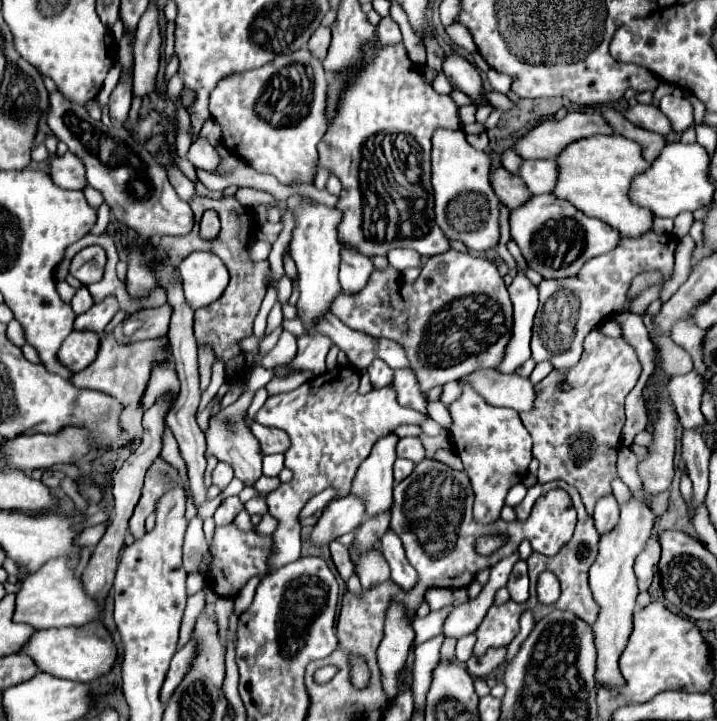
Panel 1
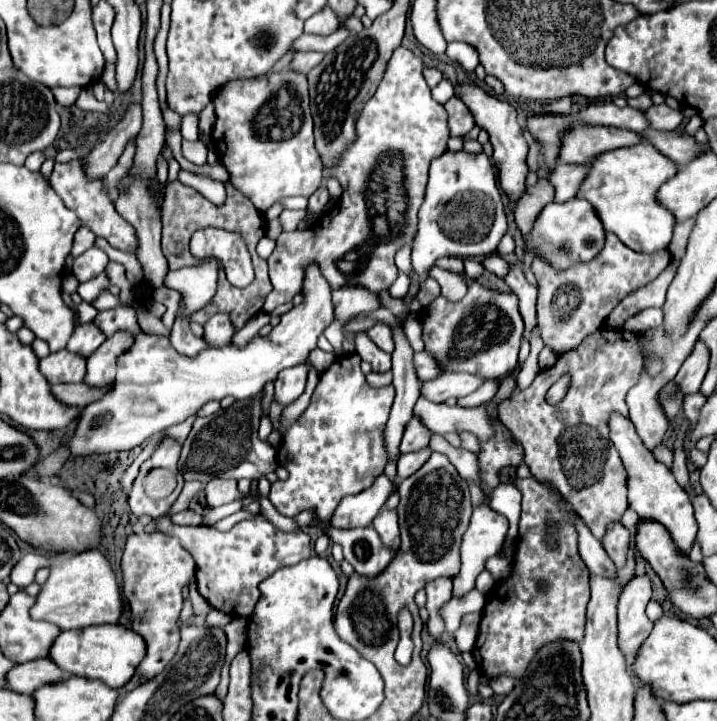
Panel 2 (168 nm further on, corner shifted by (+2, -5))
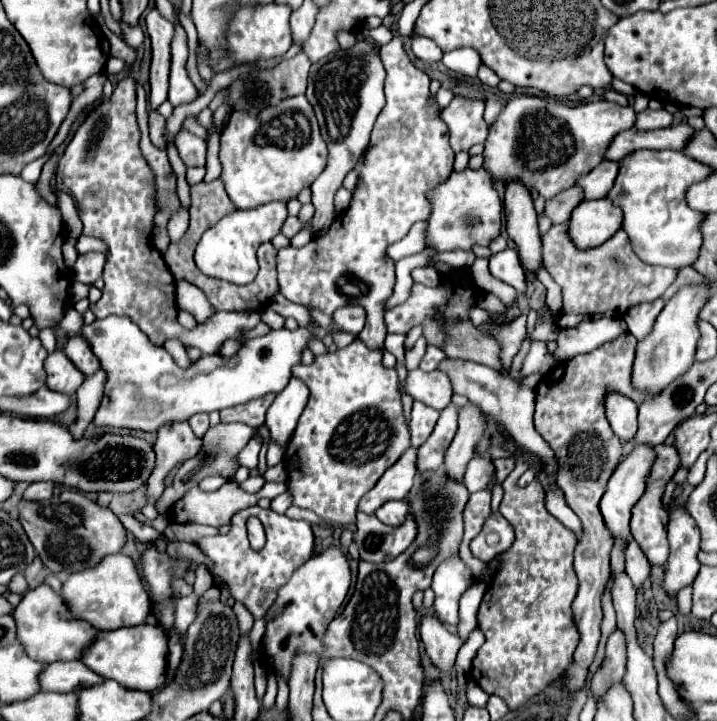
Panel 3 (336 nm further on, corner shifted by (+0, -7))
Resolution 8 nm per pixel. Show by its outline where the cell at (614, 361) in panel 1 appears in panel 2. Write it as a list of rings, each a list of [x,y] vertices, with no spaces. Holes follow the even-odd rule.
[[[602,328],[590,334],[590,338],[566,354],[566,358],[558,358],[552,368],[542,370],[526,390],[520,390],[510,402],[498,406],[502,424],[512,430],[514,438],[526,448],[524,462],[532,476],[538,482],[554,486],[598,540],[606,532],[606,524],[620,520],[628,508],[626,472],[608,438],[608,418],[611,412],[628,417],[624,396],[638,380],[640,370],[642,354],[638,336],[626,330]],[[562,370],[568,370],[572,376],[570,390],[560,404],[550,406],[544,396]]]

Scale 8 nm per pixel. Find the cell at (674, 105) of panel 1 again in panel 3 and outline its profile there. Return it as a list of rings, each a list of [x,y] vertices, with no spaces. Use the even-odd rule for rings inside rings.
[[[644,110],[636,116],[636,128],[638,130],[656,130],[656,128],[668,128],[672,124],[672,114],[666,110]]]

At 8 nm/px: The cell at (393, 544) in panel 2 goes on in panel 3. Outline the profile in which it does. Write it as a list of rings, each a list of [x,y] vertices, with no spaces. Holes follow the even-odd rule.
[[[388,500],[376,510],[376,516],[386,524],[402,524],[406,520],[406,514],[408,514],[406,500]]]

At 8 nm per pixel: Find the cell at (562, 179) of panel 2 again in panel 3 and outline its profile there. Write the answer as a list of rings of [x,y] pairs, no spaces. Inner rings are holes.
[[[604,160],[588,176],[584,176],[584,180],[580,180],[578,186],[584,188],[588,200],[592,200],[592,198],[606,198],[606,194],[614,186],[618,170],[620,170],[620,162]]]

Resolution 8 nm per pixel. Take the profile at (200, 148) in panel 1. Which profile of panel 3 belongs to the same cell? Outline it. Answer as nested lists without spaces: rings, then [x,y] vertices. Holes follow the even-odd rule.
[[[182,128],[176,134],[174,144],[186,166],[204,166],[206,164],[206,140],[198,138],[192,132],[188,132],[186,128]]]

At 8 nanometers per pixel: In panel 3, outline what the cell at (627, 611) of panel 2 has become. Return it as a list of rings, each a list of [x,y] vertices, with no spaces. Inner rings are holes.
[[[618,630],[608,636],[604,660],[592,678],[592,696],[596,702],[606,694],[610,686],[622,680],[624,668],[626,668],[626,644],[624,644],[624,634]]]

